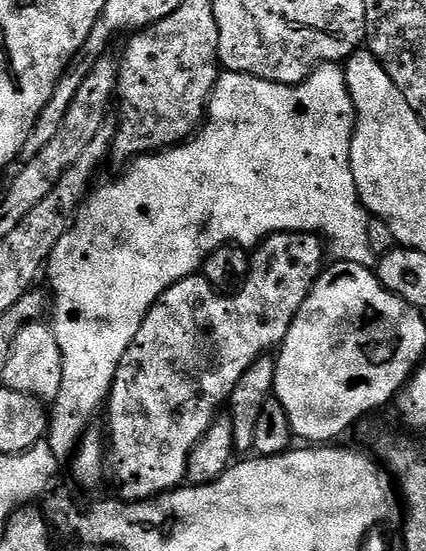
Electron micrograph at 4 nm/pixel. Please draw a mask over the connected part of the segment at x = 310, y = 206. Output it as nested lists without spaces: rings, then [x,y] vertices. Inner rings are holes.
[[[340,63],[321,64],[302,84],[276,84],[247,74],[222,71],[209,96],[207,115],[196,135],[186,140],[184,144],[136,157],[126,167],[130,168],[118,180],[109,180],[102,188],[97,186],[90,191],[85,203],[81,205],[77,219],[73,221],[69,231],[63,234],[63,238],[59,238],[55,250],[49,256],[47,265],[50,288],[48,291],[51,293],[51,316],[53,312],[51,327],[59,342],[63,358],[63,386],[59,386],[57,399],[52,401],[47,433],[47,443],[51,446],[51,452],[55,454],[58,462],[72,461],[83,434],[94,423],[93,415],[100,408],[102,411],[106,407],[109,391],[117,376],[119,362],[123,358],[123,354],[127,354],[127,346],[131,346],[131,338],[135,338],[135,334],[139,334],[139,326],[143,326],[143,318],[147,318],[153,303],[171,286],[175,286],[175,282],[194,275],[204,265],[206,258],[219,246],[224,244],[256,246],[277,232],[311,232],[325,241],[328,255],[334,261],[355,262],[364,268],[374,267],[375,257],[371,250],[371,242],[367,242],[367,230],[371,217],[361,204],[355,186],[355,174],[351,174],[351,138],[356,121],[355,106],[351,102],[351,94],[347,90],[345,69]]]

